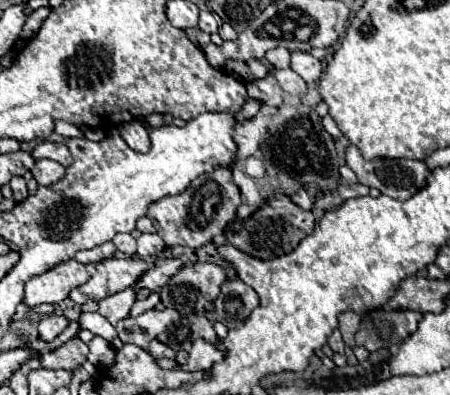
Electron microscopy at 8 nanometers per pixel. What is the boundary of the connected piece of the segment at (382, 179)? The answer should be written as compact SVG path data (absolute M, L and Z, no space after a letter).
M347 146L345 152L347 166L357 174L357 180L369 188L377 188L381 194L387 194L397 200L407 200L419 188L423 188L425 178L429 174L427 166L421 160L397 160L375 158L365 160L355 146Z

